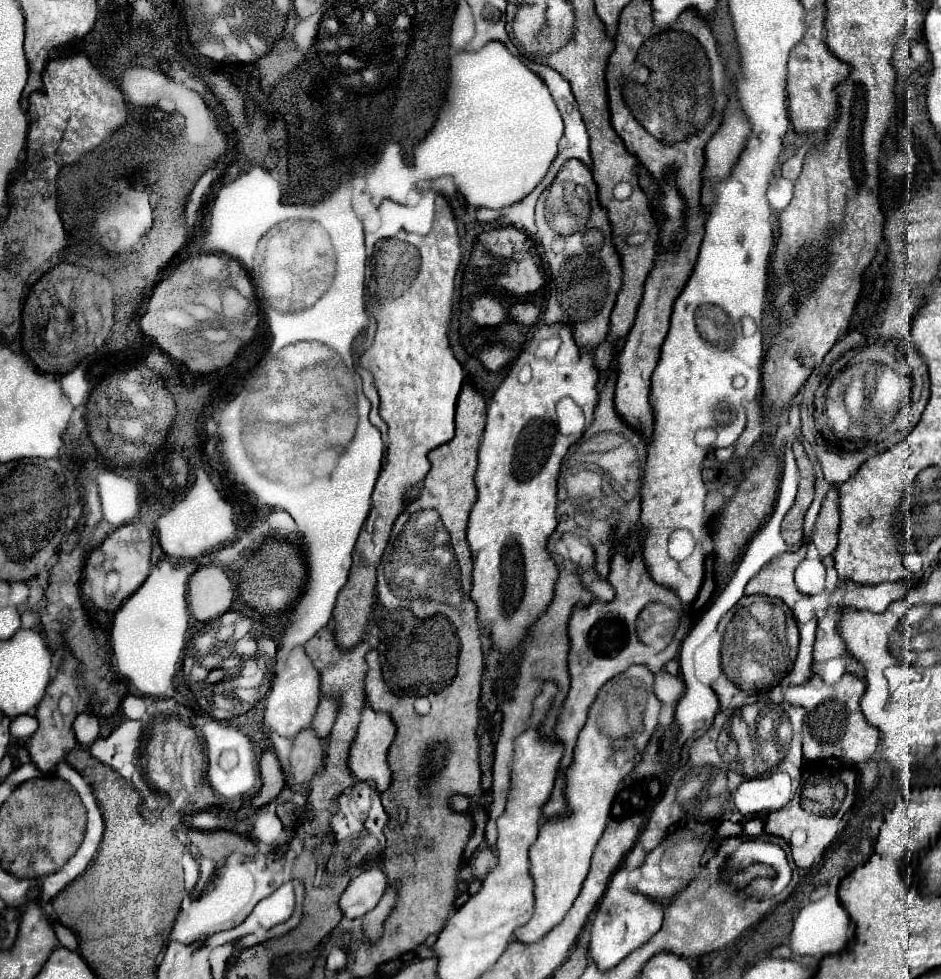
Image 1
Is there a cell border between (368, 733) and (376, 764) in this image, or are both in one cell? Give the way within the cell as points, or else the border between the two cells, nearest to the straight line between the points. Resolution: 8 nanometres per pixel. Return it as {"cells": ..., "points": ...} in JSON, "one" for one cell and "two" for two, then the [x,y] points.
{"cells":"one","points":[[374,749]]}

